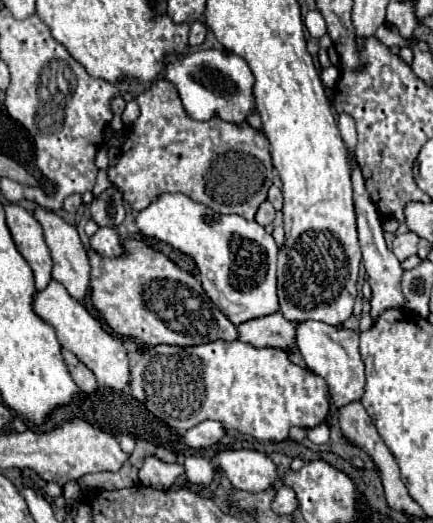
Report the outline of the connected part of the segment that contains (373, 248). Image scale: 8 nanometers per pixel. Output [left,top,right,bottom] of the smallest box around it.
[351,163,403,321]

